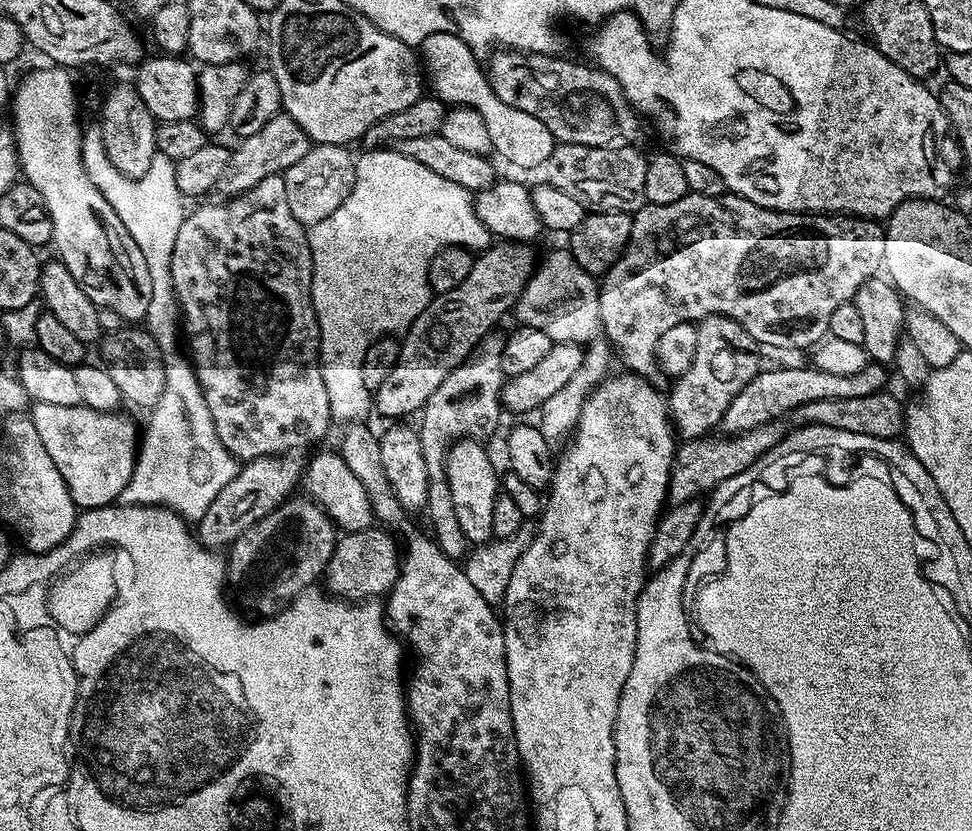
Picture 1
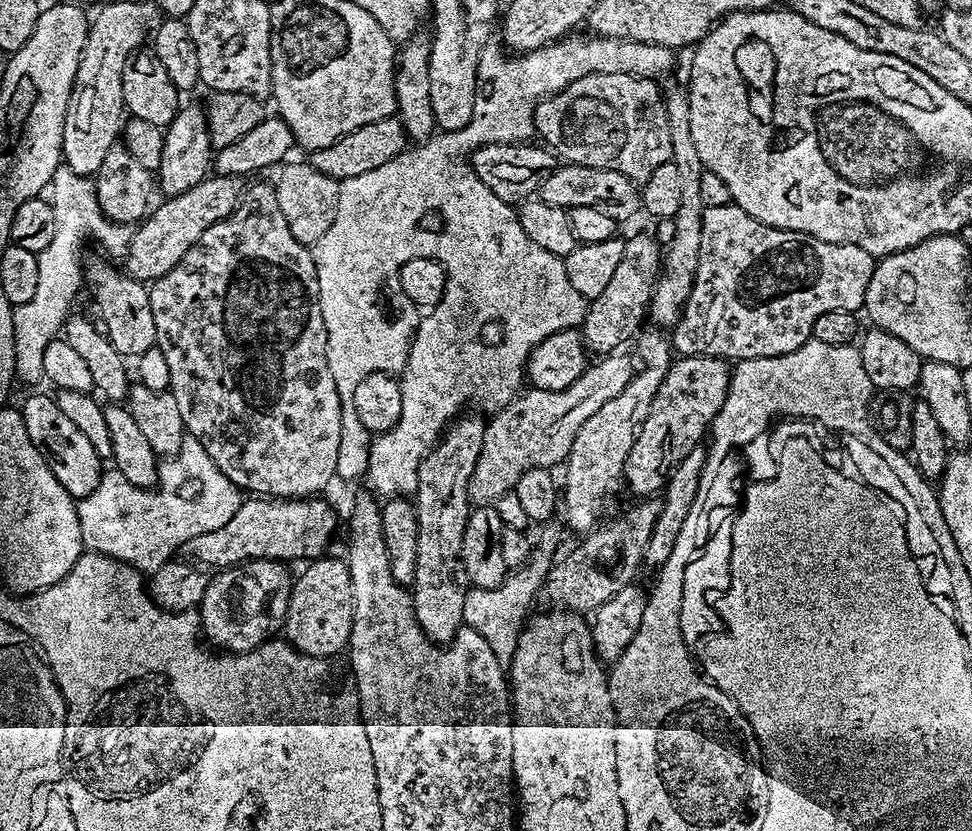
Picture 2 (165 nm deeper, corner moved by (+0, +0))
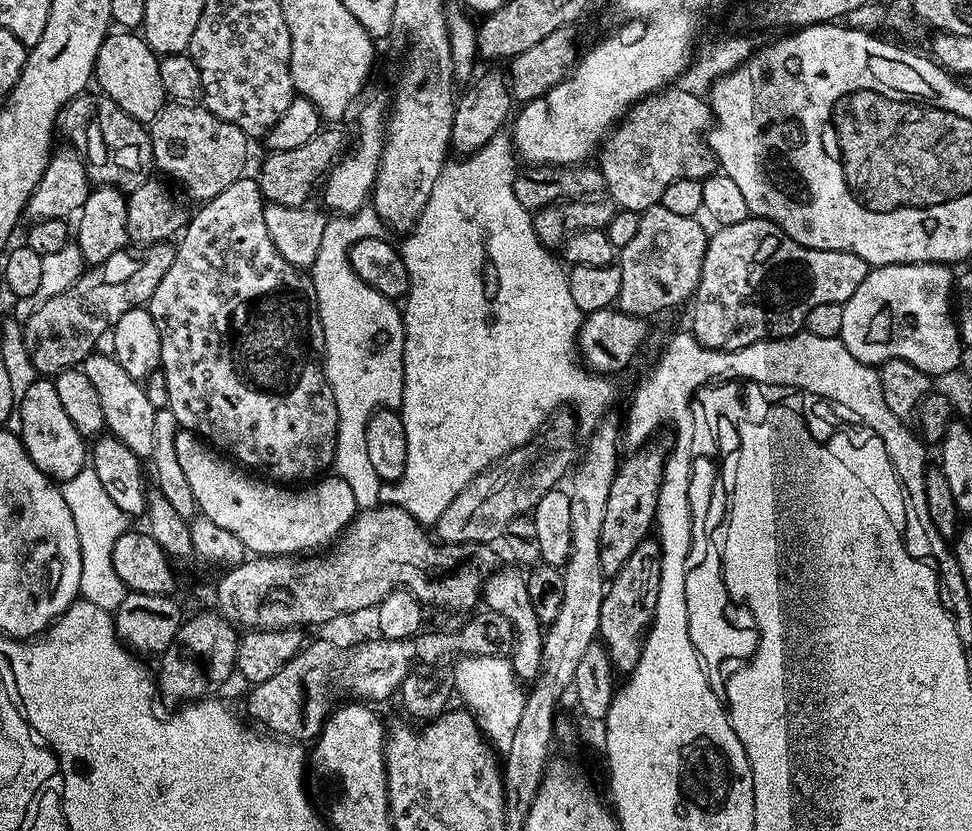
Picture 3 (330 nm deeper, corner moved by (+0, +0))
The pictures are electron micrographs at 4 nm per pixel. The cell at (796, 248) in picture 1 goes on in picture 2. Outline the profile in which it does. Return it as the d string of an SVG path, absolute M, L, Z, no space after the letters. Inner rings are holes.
M733 203L726 206L705 208L704 217L702 218L702 246L700 247L700 257L698 258L696 281L688 301L684 304L684 310L680 313L680 319L676 321L671 329L670 343L680 356L718 356L720 359L729 362L753 360L759 356L790 354L802 347L808 340L813 339L814 324L818 321L818 318L822 317L822 314L827 314L831 311L850 311L856 314L864 308L866 290L870 286L872 271L875 270L876 266L877 261L869 252L862 250L862 246L831 244L830 242L822 242L810 234L766 226L762 222L758 222L758 218L746 214L746 210L736 207Z

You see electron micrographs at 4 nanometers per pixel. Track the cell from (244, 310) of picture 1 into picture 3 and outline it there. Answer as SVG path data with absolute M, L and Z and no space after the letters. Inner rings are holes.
M241 178L238 182L226 186L226 190L222 190L222 194L199 205L200 213L193 220L191 217L187 221L186 227L179 237L180 244L175 245L174 262L170 266L170 270L166 270L166 278L162 278L162 282L158 282L146 307L158 326L160 368L162 373L164 372L164 388L168 391L166 407L174 414L177 425L183 431L195 432L201 440L221 453L227 454L237 465L243 466L245 469L268 468L269 474L267 473L267 475L276 482L308 482L327 473L333 467L336 458L338 406L334 402L334 394L324 378L322 363L324 331L320 321L320 311L316 308L316 291L312 285L311 275L307 271L295 268L293 264L286 262L286 258L282 258L282 254L278 254L278 250L270 238L270 232L266 230L266 218L264 217L266 201L260 192L260 185L255 179L248 179Z

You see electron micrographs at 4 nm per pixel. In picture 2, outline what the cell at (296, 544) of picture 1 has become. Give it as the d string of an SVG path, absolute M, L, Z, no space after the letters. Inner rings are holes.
M245 560L217 571L209 579L202 602L198 605L203 635L208 635L217 644L217 649L228 654L259 648L275 633L272 631L284 623L294 581L288 568L287 563L279 560Z

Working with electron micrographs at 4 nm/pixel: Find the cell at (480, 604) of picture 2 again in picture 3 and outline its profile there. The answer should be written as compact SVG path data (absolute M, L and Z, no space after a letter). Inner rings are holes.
M499 655L485 657L481 672L468 672L458 670L452 679L453 687L458 692L465 707L474 712L474 720L485 735L485 739L492 744L493 749L500 754L510 751L514 743L515 731L518 730L519 719L522 718L522 711L525 710L525 698L527 693L517 681L512 671L511 661Z

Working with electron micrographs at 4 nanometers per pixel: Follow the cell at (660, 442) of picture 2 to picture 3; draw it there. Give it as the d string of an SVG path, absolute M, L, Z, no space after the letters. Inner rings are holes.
M661 438L649 439L647 444L640 445L639 448L631 451L623 459L620 467L616 470L616 477L610 486L610 498L606 498L606 514L602 517L602 538L600 539L600 557L602 558L602 570L605 577L615 576L618 570L638 550L638 546L643 540L649 539L656 523L656 507L658 506L658 494L662 486L664 477L664 464L668 460L670 451L669 441L660 440Z

